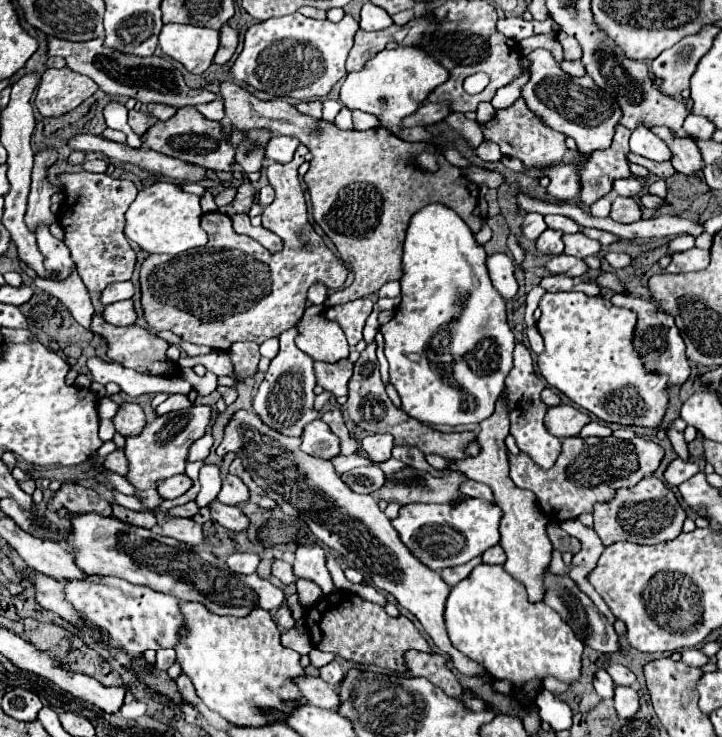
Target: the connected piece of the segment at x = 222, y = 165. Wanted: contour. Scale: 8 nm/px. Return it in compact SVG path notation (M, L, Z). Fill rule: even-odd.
M183 106L169 120L153 124L151 132L143 136L143 144L155 152L161 152L165 156L171 156L171 158L177 158L189 164L199 164L215 172L233 172L235 146L231 138L225 138L221 122L207 120L203 114L197 112L195 106Z

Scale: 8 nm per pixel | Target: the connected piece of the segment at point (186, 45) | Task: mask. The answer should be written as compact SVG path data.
M165 24L159 36L161 50L181 62L191 74L203 74L219 48L219 30L187 26L187 24Z

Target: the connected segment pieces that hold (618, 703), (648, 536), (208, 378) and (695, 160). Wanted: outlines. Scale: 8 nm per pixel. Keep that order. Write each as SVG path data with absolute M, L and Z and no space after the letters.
M633 686L615 688L615 708L621 718L631 718L639 710L639 694Z
M657 476L643 478L633 488L619 488L609 502L597 502L595 510L595 532L605 546L613 542L635 542L635 544L659 544L677 538L683 532L683 522L687 518L685 508L677 502L677 496L665 482Z
M207 372L203 378L199 378L199 392L203 396L211 394L217 388L217 376L213 372Z
M661 126L661 128L653 128L653 132L663 138L667 144L671 144L671 152L675 152L671 164L681 172L681 174L697 174L703 170L703 156L701 150L697 148L697 144L691 138L673 138L671 130Z

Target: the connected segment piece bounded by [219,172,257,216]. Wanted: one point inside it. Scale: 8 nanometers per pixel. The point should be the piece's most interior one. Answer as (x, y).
(245, 198)

